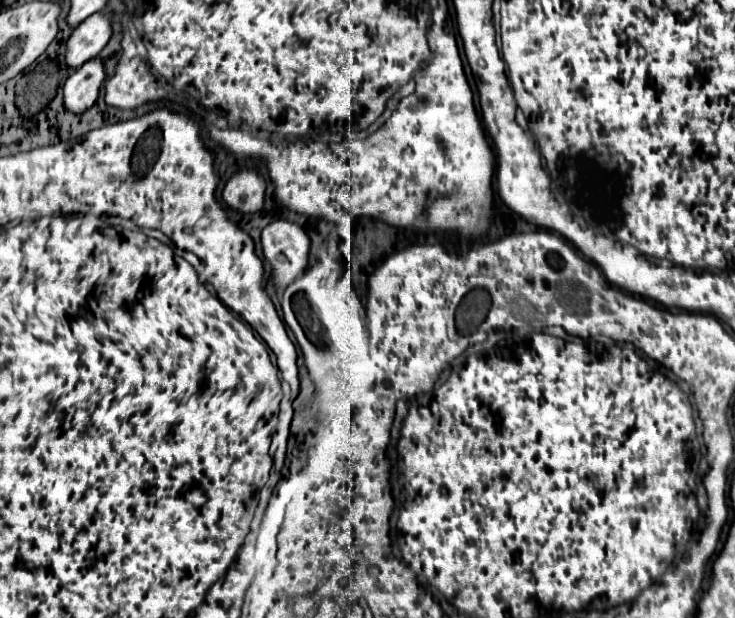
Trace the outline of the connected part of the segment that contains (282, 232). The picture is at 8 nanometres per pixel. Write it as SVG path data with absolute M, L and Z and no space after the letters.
M276 219L262 231L262 251L272 267L274 285L284 289L308 265L310 237L302 225L290 219Z

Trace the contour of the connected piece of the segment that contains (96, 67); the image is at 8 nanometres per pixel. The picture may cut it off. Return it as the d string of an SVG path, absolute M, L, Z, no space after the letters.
M100 57L86 61L64 83L64 107L74 113L84 113L90 109L100 95L104 79L104 61Z

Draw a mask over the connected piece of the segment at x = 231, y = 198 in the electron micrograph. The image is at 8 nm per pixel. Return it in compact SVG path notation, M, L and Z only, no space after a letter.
M240 169L228 179L224 187L224 201L242 213L260 211L264 197L266 179L258 173L258 169Z

